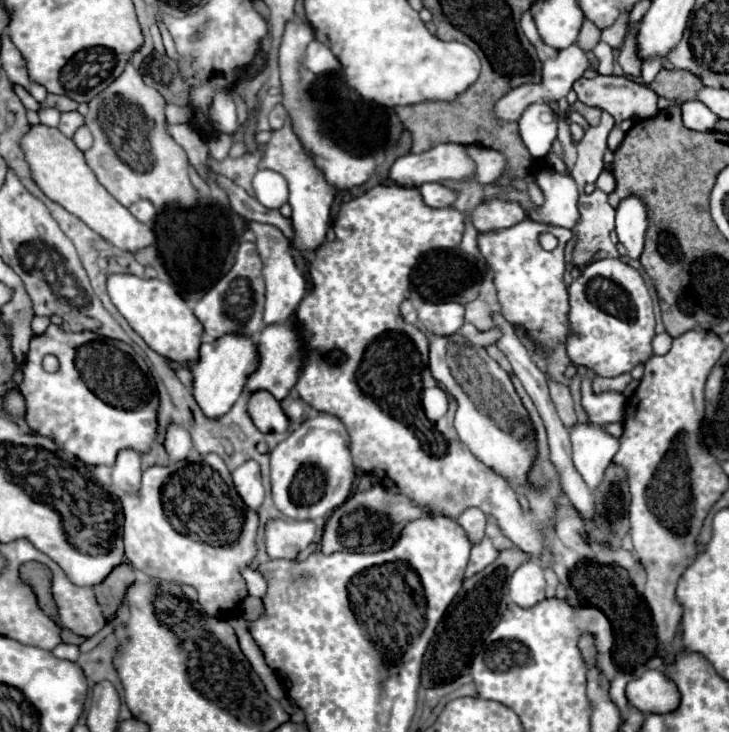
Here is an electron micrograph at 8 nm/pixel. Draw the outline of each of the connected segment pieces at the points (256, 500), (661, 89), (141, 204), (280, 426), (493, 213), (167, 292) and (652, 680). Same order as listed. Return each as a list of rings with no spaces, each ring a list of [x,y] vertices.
[[[247,461],[241,467],[233,471],[233,483],[237,493],[241,493],[241,499],[249,509],[259,509],[265,499],[265,489],[261,483],[261,471],[255,461]]]
[[[659,71],[651,85],[657,95],[665,95],[673,101],[695,99],[695,93],[703,87],[703,83],[687,71]]]
[[[137,201],[129,207],[129,211],[133,213],[133,217],[137,217],[137,221],[141,223],[151,223],[157,215],[157,209],[149,203],[149,201]]]
[[[253,391],[247,401],[247,413],[263,433],[283,433],[289,425],[279,401],[269,391]]]
[[[493,199],[491,203],[483,203],[471,213],[473,225],[479,227],[479,233],[491,233],[499,229],[509,229],[525,219],[525,211],[517,203],[507,203]]]
[[[111,273],[107,275],[107,293],[131,329],[139,333],[153,351],[171,361],[197,361],[203,327],[169,283],[161,279],[141,279],[129,273]]]
[[[647,669],[627,683],[627,701],[643,713],[669,713],[679,705],[679,693],[663,671]]]

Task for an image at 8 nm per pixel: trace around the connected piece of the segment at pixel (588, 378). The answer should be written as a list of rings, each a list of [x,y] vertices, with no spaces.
[[[587,370],[581,379],[581,405],[589,417],[589,423],[595,425],[605,425],[605,423],[615,423],[623,419],[623,403],[625,397],[621,393],[601,393],[595,395],[592,390],[592,383],[595,374]]]

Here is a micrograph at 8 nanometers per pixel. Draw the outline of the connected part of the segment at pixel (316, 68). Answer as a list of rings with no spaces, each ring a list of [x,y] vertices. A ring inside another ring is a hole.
[[[313,39],[305,51],[305,67],[311,69],[313,73],[327,73],[339,69],[339,61],[329,47]]]

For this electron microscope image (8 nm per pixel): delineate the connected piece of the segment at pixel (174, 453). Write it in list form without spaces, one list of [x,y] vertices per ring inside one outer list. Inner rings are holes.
[[[169,423],[167,431],[165,431],[165,441],[163,441],[171,461],[181,461],[187,457],[187,453],[191,451],[191,437],[189,433],[177,425],[177,423]]]

